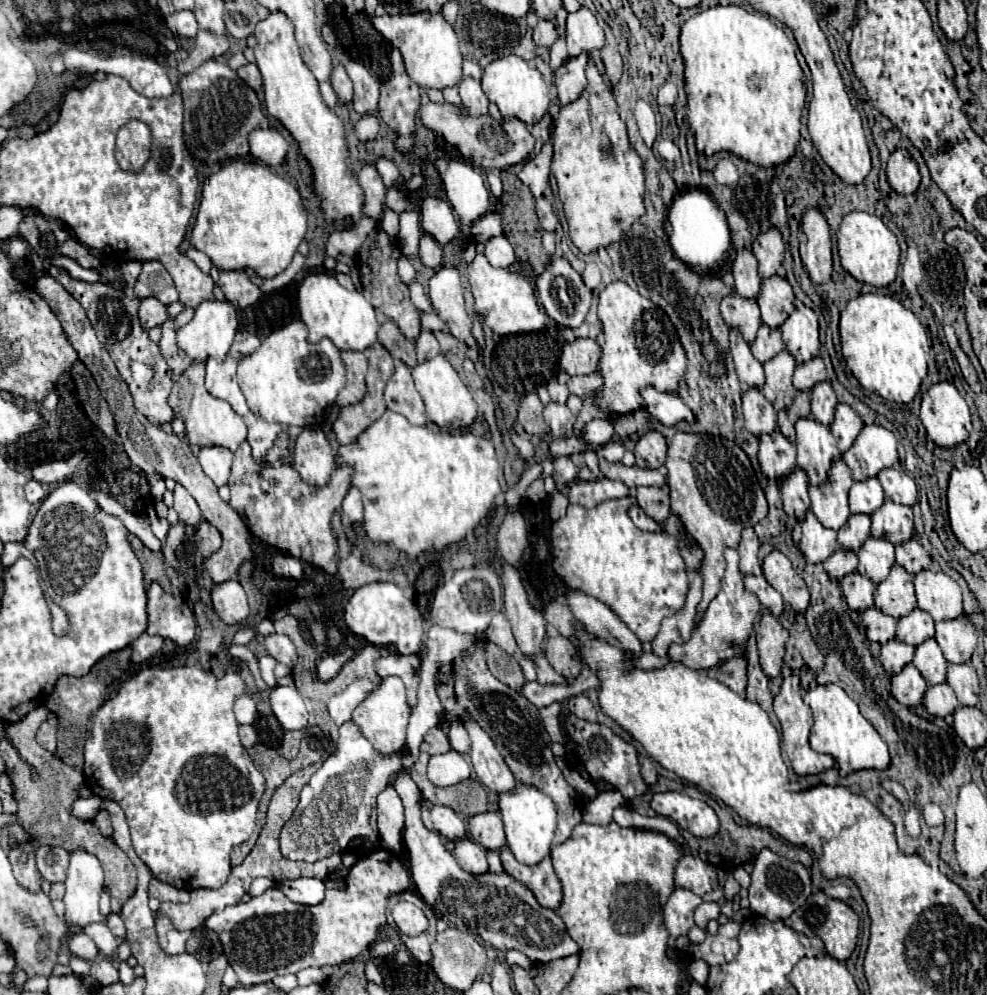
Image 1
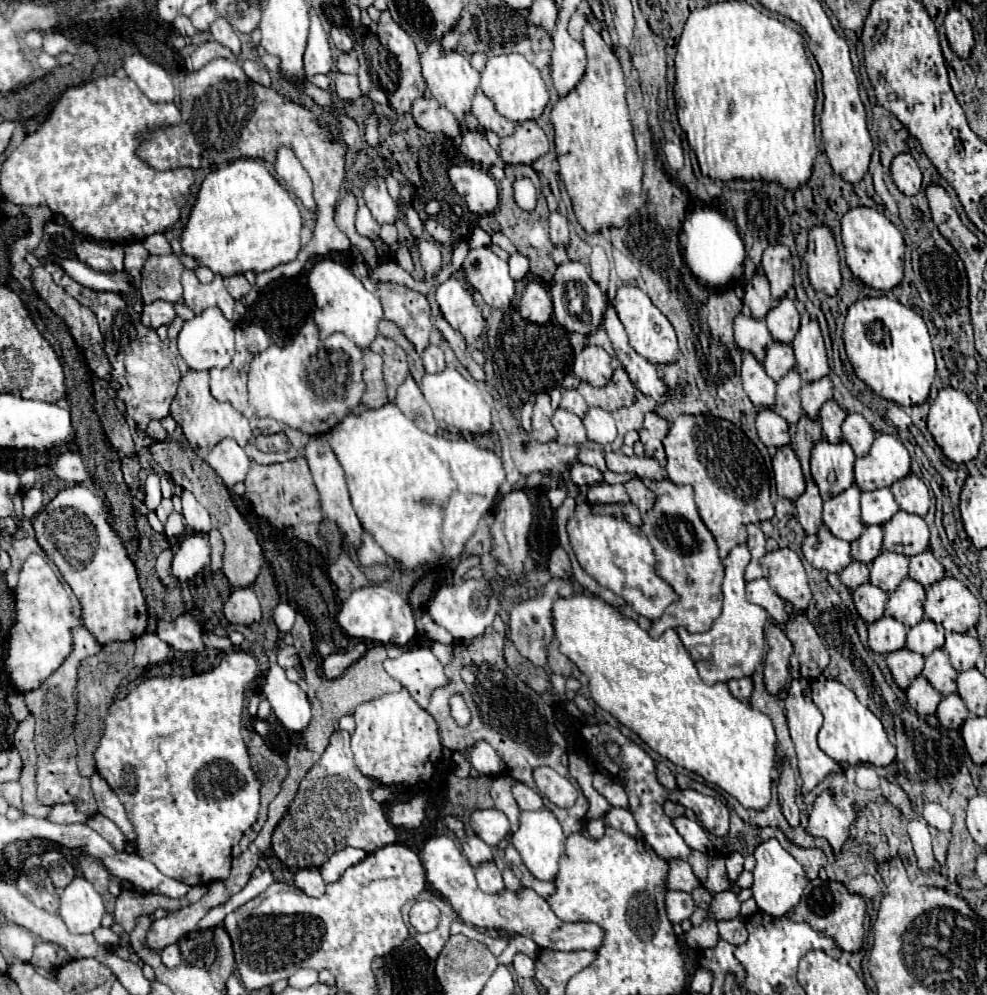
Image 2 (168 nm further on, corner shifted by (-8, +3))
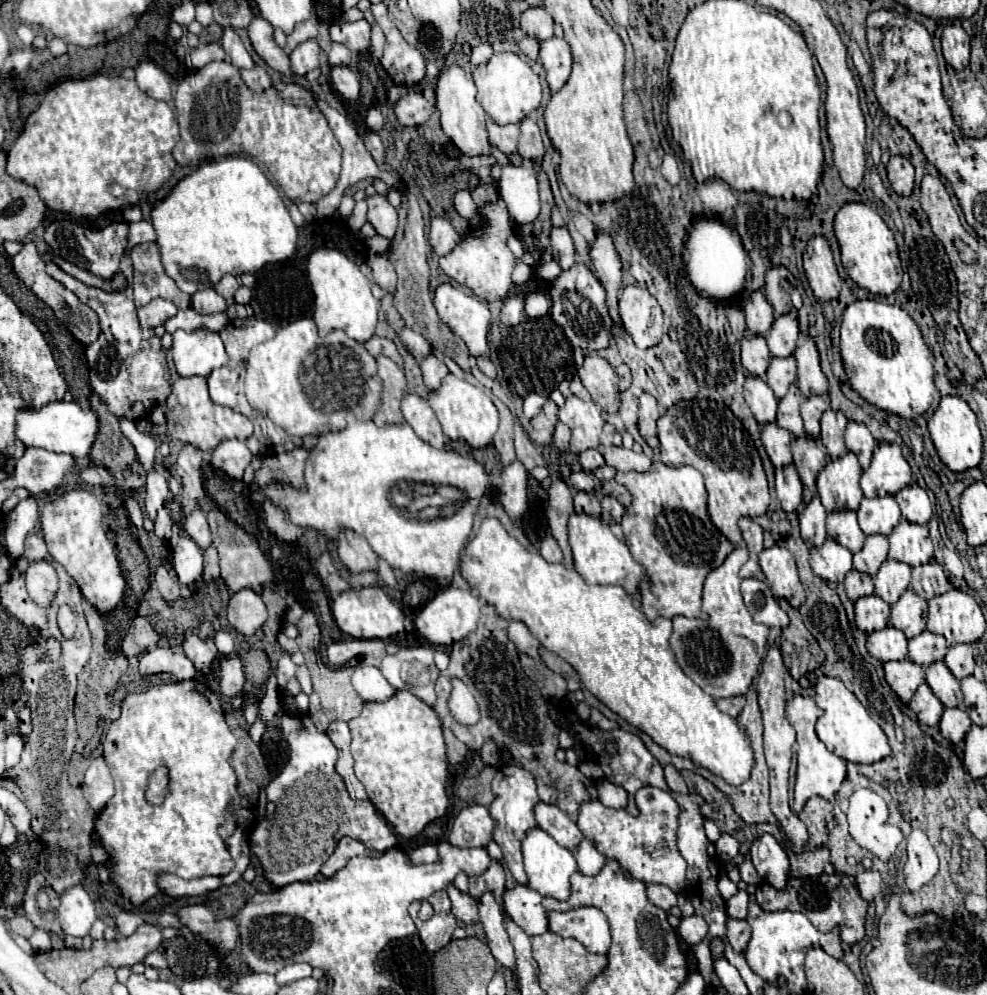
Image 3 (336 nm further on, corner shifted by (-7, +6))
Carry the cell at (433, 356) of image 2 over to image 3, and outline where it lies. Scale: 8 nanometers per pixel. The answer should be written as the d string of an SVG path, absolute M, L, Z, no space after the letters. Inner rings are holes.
M430 354L428 358L424 358L424 362L420 362L422 374L424 374L424 384L428 390L436 390L442 382L442 378L448 374L448 368L442 360L438 360L434 354Z

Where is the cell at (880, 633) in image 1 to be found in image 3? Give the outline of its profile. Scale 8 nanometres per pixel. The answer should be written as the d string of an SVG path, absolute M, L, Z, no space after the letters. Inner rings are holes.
M886 626L884 630L876 630L876 634L868 634L866 648L874 658L888 662L888 660L904 660L908 654L906 644L908 638L904 636L902 630Z

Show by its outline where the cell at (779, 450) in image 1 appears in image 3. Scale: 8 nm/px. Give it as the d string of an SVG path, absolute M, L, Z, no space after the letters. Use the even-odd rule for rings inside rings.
M792 464L776 470L776 494L786 512L796 512L802 506L802 482Z

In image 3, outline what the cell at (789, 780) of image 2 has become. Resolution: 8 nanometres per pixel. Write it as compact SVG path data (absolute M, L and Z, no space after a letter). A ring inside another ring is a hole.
M770 644L768 654L762 662L762 670L758 676L758 688L756 688L760 710L762 710L762 720L764 720L764 754L766 754L766 762L770 768L770 808L772 808L772 814L778 818L780 826L784 828L786 836L792 840L792 844L804 846L804 842L808 840L808 832L806 832L804 824L800 822L800 818L796 816L796 812L790 810L790 798L788 798L788 788L790 788L788 772L790 772L790 764L792 764L792 746L796 742L796 734L784 714L784 702L786 702L784 672L786 672L786 666L782 662L782 652L776 644Z

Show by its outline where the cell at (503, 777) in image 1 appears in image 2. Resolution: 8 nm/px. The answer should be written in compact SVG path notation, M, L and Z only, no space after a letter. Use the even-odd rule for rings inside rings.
M517 783L517 785L513 787L513 795L515 795L517 805L519 805L523 811L539 811L539 809L545 809L541 795L539 795L537 791L529 789L527 785Z

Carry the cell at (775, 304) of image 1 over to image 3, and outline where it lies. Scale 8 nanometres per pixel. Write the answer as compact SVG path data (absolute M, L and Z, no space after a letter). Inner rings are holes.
M780 314L772 322L772 330L764 334L770 356L790 356L796 350L796 340L798 340L798 320L794 314Z

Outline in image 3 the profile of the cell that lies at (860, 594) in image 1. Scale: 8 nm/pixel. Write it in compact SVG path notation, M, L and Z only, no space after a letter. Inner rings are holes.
M876 594L858 598L854 602L854 612L856 612L856 626L864 630L866 634L874 630L882 630L888 626L888 614L890 606Z

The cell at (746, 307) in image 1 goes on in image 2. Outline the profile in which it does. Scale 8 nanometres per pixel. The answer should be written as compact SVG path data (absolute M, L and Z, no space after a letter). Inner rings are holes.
M737 315L735 319L735 343L741 351L751 353L759 363L765 359L765 351L771 343L765 321L757 321L749 315Z

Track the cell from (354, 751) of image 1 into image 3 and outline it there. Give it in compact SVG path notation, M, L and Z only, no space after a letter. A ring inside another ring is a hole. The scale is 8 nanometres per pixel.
M290 714L282 716L282 734L290 746L290 760L286 768L266 788L268 796L266 818L250 830L250 842L252 842L250 848L252 854L260 858L266 878L276 888L282 888L292 882L314 880L314 876L320 872L320 866L336 848L336 842L340 842L340 838L344 836L356 838L376 852L386 852L388 848L394 848L398 840L392 828L388 826L386 818L372 806L372 802L352 800L348 796L348 790L344 790L344 780L340 778L340 774L336 774L336 758L338 758L336 746L332 746L328 734L318 732L306 716L290 716Z

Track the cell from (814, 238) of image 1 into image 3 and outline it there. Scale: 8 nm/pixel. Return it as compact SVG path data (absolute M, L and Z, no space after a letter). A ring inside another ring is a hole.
M824 236L808 240L804 252L804 272L818 300L834 300L840 294L840 276L834 264L830 244Z

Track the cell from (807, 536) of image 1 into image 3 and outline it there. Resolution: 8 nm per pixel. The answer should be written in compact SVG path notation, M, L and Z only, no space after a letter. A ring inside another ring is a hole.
M826 538L822 546L810 548L810 566L816 576L830 582L842 582L852 570L852 552L836 540Z

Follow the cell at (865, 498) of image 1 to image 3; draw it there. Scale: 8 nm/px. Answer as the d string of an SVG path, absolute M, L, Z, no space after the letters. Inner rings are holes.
M894 496L862 498L858 508L858 524L864 534L890 534L900 522L900 508Z

